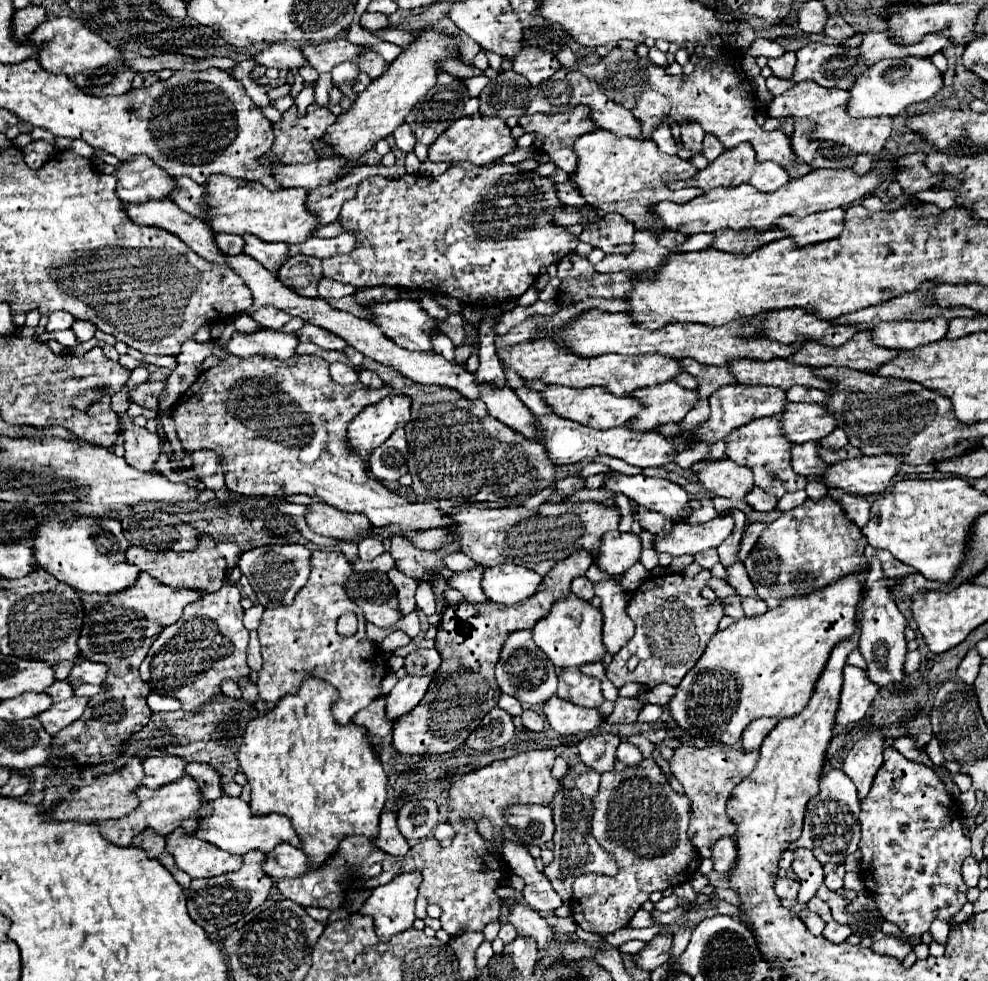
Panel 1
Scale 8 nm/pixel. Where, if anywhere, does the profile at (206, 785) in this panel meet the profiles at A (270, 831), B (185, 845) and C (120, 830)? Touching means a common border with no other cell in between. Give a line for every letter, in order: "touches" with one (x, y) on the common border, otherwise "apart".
A: touches (214, 799)
B: apart
C: touches (197, 787)

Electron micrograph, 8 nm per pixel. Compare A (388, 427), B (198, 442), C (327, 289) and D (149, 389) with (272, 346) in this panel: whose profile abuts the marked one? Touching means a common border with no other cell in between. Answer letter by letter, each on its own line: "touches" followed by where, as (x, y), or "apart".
A: apart
B: touches (263, 355)
C: apart
D: apart

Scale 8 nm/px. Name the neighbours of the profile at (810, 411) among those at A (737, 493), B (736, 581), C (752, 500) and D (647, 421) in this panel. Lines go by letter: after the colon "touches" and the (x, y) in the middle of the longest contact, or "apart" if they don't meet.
A: apart
B: apart
C: apart
D: apart

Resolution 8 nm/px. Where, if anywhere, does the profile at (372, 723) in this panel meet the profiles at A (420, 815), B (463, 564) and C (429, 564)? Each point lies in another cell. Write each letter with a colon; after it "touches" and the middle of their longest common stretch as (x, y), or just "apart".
A: apart
B: apart
C: apart

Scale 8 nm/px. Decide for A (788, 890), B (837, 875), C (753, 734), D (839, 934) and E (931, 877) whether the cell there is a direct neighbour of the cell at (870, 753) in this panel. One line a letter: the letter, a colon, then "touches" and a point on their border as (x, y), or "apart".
A: apart
B: apart
C: apart
D: apart
E: touches (874, 777)

